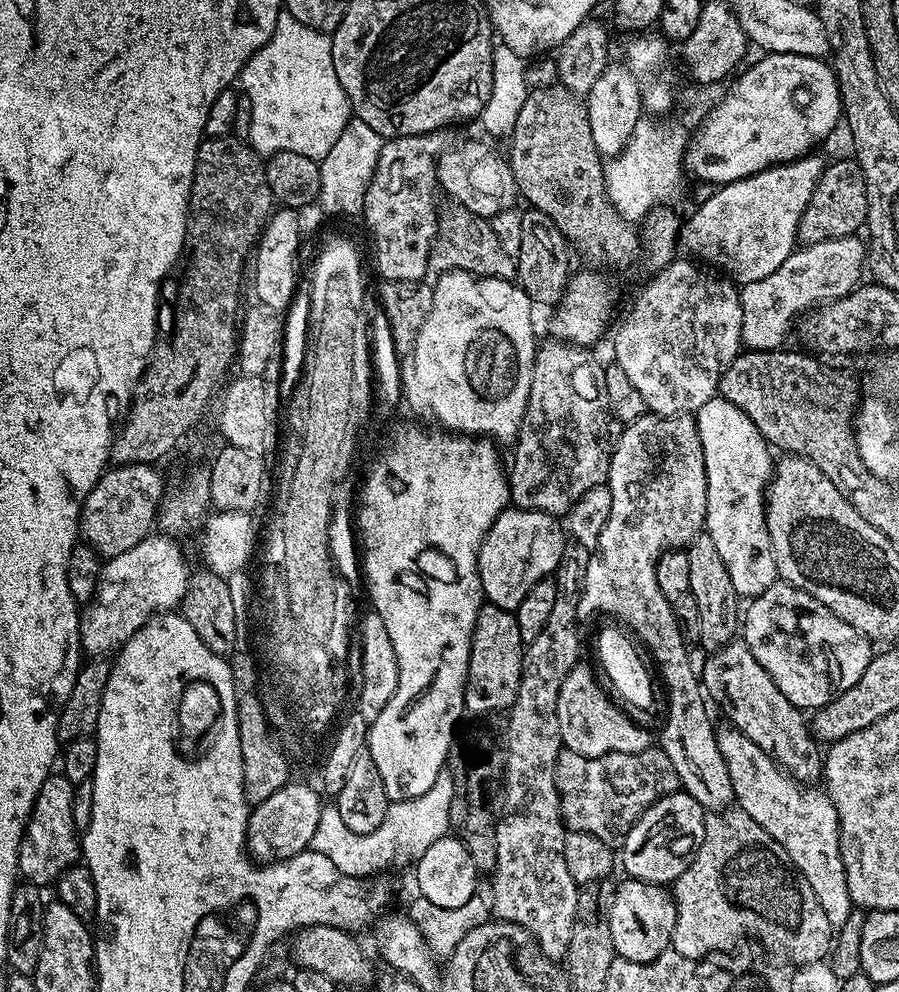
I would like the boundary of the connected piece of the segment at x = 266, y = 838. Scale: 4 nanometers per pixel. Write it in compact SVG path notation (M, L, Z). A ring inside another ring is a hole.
M289 782L282 790L270 794L266 802L255 805L248 813L249 857L260 864L281 864L298 854L309 851L314 830L318 830L318 818L322 807L322 796L308 784Z

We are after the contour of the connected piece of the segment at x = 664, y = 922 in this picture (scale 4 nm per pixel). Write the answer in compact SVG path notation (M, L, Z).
M624 878L621 881L621 884L615 885L612 893L612 904L608 908L610 938L614 938L614 950L619 959L645 964L669 951L674 934L674 922L676 921L676 902L667 887L659 884L647 884L631 878Z

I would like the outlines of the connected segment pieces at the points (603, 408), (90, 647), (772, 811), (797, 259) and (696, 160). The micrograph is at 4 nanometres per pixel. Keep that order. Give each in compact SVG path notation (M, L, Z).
M548 338L536 349L534 374L530 382L530 398L526 414L522 418L520 432L516 435L516 453L510 460L507 473L508 494L511 503L531 512L549 512L563 517L594 486L608 479L610 462L616 449L618 421L610 410L610 397L606 395L605 365L596 361L596 356L585 345L569 344L567 340Z
M149 534L138 546L126 550L126 554L103 561L96 593L83 605L80 614L80 646L89 657L104 658L119 652L121 646L157 614L171 613L183 605L190 571L176 543L167 534Z
M734 726L716 728L718 750L726 762L726 770L730 774L732 794L735 803L782 850L788 852L794 866L810 882L810 890L814 890L814 898L826 910L826 918L833 926L839 926L850 918L854 905L850 898L850 890L846 886L846 872L840 857L840 823L834 810L834 802L827 791L816 786L805 786L795 780L791 774L775 764L762 750L762 746L754 746L746 734L742 734Z
M859 235L797 247L774 274L766 274L766 278L740 288L743 347L758 352L779 349L801 314L830 300L849 296L861 283L860 271L863 273L865 268L866 244Z
M781 52L764 54L759 58L761 60L754 61L752 65L749 63L735 77L736 81L733 79L728 84L727 94L718 106L710 110L700 127L691 133L684 152L683 167L689 173L692 171L698 179L709 180L712 186L732 184L776 164L788 164L809 155L815 149L812 147L822 143L835 130L836 123L841 123L840 87L827 59Z

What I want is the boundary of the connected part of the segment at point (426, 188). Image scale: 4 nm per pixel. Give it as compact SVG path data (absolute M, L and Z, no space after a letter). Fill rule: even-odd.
M423 132L420 136L394 136L385 139L381 153L378 154L377 168L364 196L362 219L368 223L372 240L376 243L376 268L380 271L381 281L424 280L429 275L428 259L438 231L436 162L446 148L442 137L440 132Z

